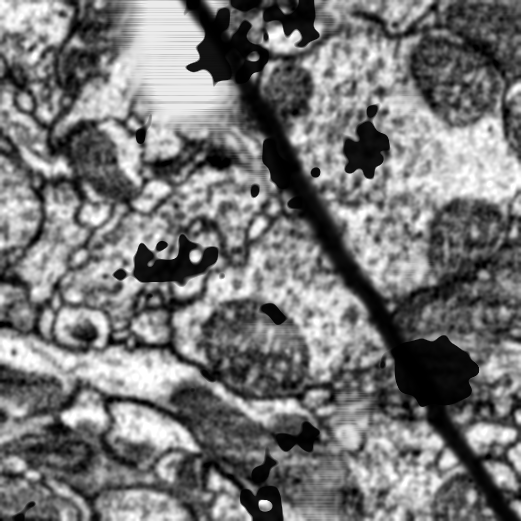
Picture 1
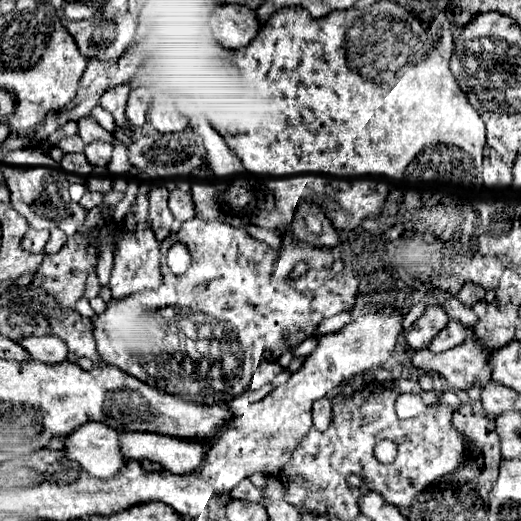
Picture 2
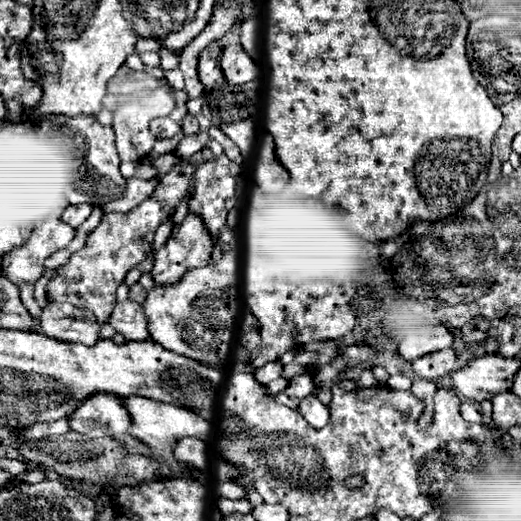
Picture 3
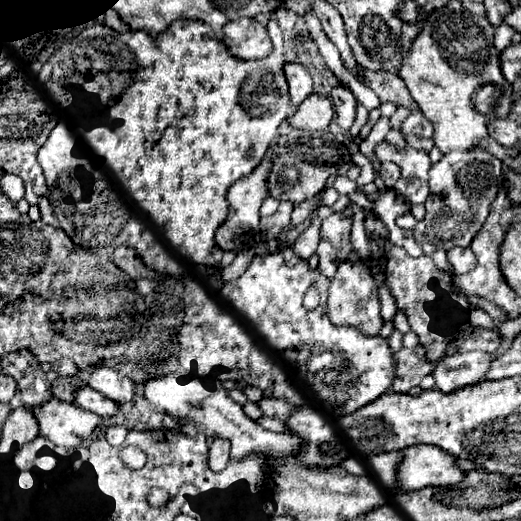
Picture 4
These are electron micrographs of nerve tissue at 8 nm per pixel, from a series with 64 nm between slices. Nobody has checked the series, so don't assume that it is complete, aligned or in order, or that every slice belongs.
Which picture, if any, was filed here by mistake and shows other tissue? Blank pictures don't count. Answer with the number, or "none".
none

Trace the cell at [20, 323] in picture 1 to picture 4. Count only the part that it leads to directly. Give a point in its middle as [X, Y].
[485, 280]

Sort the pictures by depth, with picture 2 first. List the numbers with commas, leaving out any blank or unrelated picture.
2, 4, 3, 1

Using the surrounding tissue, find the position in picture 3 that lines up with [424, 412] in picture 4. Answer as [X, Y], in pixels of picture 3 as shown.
[113, 361]

